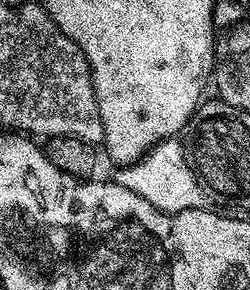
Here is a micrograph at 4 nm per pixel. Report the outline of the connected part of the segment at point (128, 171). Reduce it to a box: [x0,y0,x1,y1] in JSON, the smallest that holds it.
[114,139,209,214]

